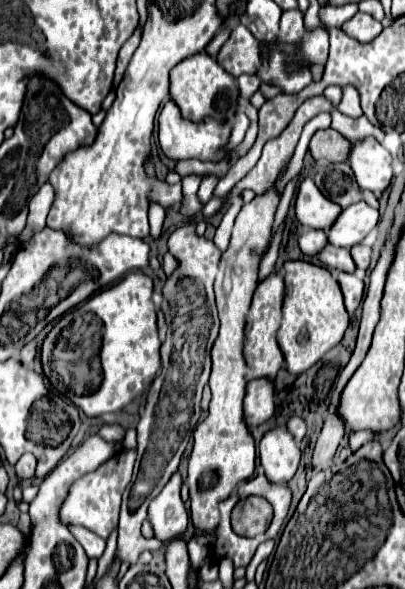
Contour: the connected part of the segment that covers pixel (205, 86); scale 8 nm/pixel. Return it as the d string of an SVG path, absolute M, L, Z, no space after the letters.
M207 52L189 56L187 60L179 62L169 74L169 100L179 106L183 118L189 118L193 122L199 122L205 116L213 116L215 120L233 120L237 112L239 88L235 86L233 76L227 74Z

